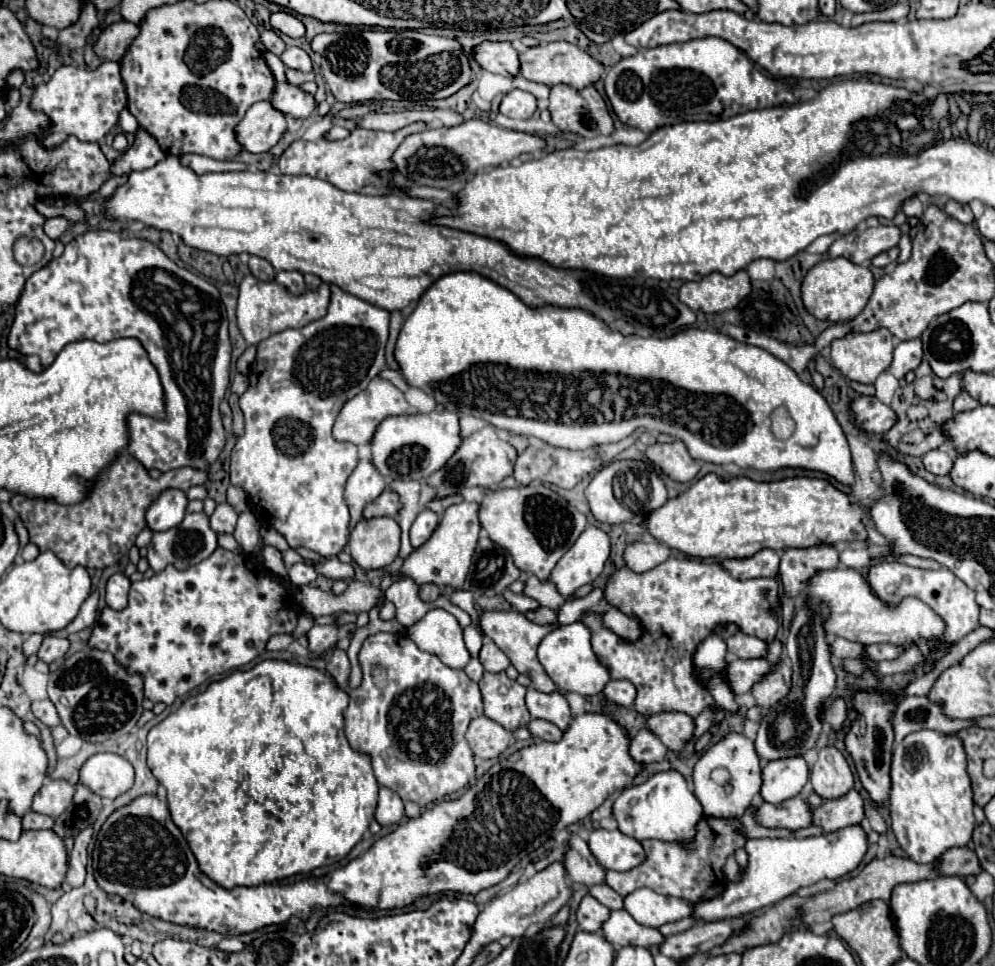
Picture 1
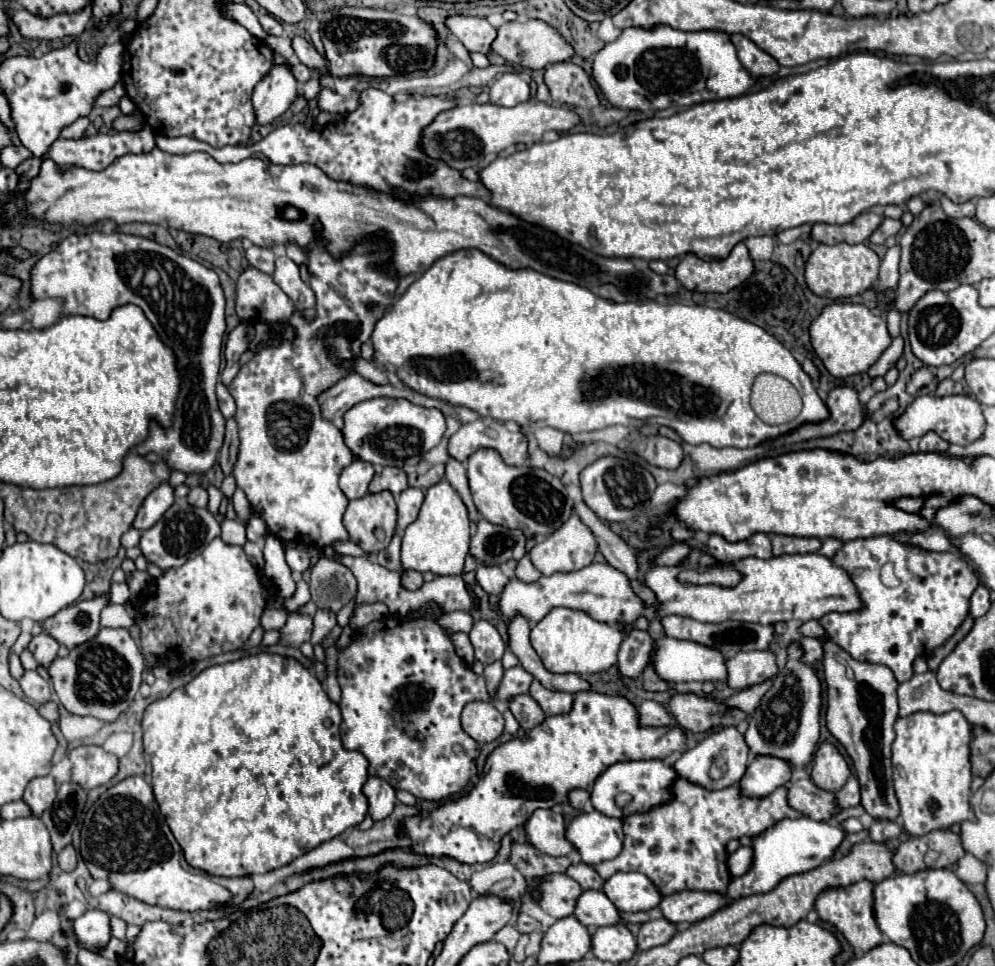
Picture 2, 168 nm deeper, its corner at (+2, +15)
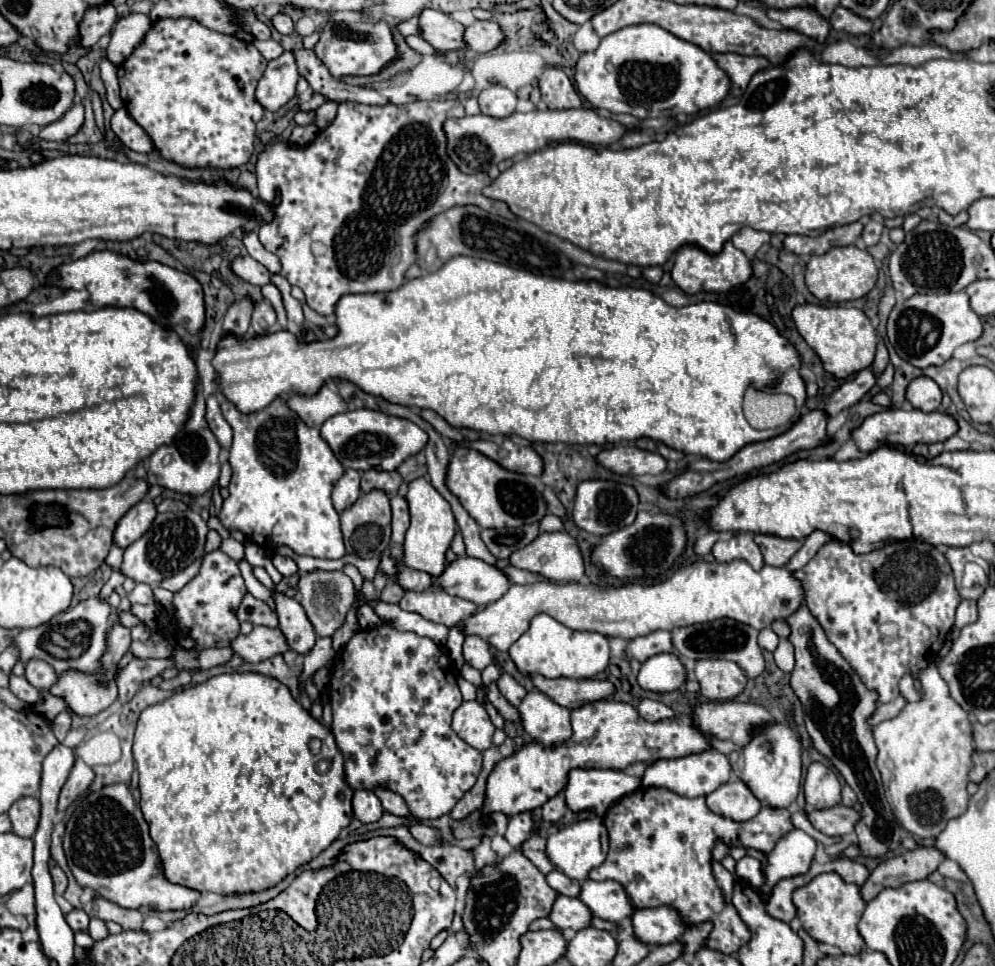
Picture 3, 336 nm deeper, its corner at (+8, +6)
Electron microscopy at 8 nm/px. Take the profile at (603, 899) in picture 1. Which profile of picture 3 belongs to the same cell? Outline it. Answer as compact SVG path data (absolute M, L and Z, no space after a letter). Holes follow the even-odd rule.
M553 869L547 875L547 883L551 885L551 889L555 889L559 895L567 895L567 897L577 897L579 895L579 883L569 879L567 875L563 875L561 871Z

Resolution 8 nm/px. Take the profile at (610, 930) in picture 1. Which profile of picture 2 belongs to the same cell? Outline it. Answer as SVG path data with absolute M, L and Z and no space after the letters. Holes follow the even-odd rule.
M585 890L575 908L575 916L589 928L601 928L601 926L613 926L613 924L623 924L625 920L621 918L621 912L617 906L605 896L601 890Z

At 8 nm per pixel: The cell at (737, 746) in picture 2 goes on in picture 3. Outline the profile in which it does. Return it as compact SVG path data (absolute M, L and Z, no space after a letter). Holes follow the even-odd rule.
M709 749L703 753L679 757L679 759L659 759L659 761L649 763L643 771L641 787L665 787L683 797L705 797L717 787L721 787L723 783L727 783L729 775L731 775L729 759L723 753Z

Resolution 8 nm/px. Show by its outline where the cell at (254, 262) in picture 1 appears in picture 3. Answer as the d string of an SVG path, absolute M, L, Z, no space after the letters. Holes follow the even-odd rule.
M249 255L247 257L237 257L233 261L233 271L241 279L245 279L245 281L249 281L253 285L259 285L259 287L263 287L263 285L267 285L271 281L271 273L259 261L251 259Z

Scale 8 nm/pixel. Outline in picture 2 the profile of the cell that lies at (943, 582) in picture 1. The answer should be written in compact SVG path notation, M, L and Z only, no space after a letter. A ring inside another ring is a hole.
M891 536L845 542L833 556L833 562L847 570L865 608L849 614L831 612L819 622L829 638L845 648L855 660L883 664L895 672L899 682L913 676L913 660L917 656L929 656L955 634L967 618L971 594L979 586L971 564L961 556L953 552L927 552L901 544ZM886 563L893 564L899 585L889 587L879 580L879 570Z

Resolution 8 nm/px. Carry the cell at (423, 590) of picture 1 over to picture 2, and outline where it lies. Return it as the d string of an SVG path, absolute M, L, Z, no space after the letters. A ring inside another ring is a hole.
M405 570L405 572L403 572L403 578L401 578L401 584L403 584L407 590L417 590L417 588L421 588L421 584L423 584L423 574L417 572L417 570Z

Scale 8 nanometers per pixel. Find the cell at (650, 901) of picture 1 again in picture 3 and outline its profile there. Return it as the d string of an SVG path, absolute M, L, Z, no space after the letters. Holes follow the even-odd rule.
M591 881L581 883L579 899L589 907L595 917L605 921L621 921L629 917L635 909L625 895L625 889L617 881Z

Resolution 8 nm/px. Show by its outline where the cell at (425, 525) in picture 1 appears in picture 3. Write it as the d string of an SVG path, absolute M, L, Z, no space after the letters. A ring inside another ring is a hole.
M393 495L391 497L391 513L393 513L393 541L395 543L403 543L405 539L405 533L407 533L407 527L409 527L409 507L407 507L407 501L405 497L401 495Z

